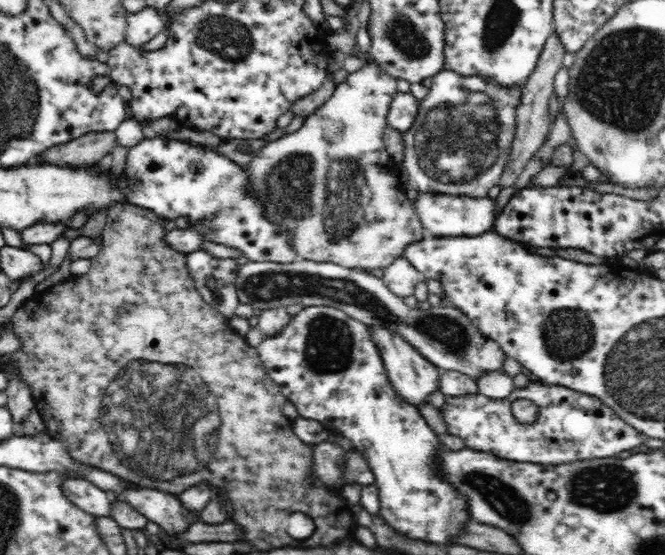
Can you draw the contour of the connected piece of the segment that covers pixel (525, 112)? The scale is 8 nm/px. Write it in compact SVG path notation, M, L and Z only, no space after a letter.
M555 31L550 34L550 38L546 40L542 52L538 58L538 62L528 77L525 84L521 88L521 99L517 106L517 123L515 124L514 138L512 139L510 156L508 164L504 168L504 174L499 181L501 188L516 184L516 180L520 178L520 174L524 171L526 164L545 143L549 132L551 131L550 124L550 107L548 102L552 98L554 79L556 73L562 68L562 60L566 54L563 44L560 42Z

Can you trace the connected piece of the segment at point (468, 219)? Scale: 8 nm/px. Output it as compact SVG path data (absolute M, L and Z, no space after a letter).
M420 193L414 209L427 235L436 238L454 238L456 236L480 236L493 231L496 222L496 202L488 197L470 198L468 196L450 196L446 194Z

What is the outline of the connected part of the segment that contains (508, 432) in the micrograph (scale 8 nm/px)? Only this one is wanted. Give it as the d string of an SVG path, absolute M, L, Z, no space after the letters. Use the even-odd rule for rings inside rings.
M530 382L523 388L514 388L504 398L490 398L480 392L466 396L448 396L439 412L447 425L448 434L462 438L465 448L490 453L497 457L514 461L515 463L532 464L568 464L568 462L588 461L600 458L614 457L618 452L635 450L644 445L646 436L632 428L615 410L606 406L599 398L580 394L574 389L558 384L545 382ZM528 399L538 405L538 418L528 425L516 421L510 404L514 400Z

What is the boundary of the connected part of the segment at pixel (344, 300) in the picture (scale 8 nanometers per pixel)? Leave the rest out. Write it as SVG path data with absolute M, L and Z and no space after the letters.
M302 258L288 264L248 261L240 266L234 287L239 303L250 304L252 309L260 309L261 312L293 304L330 306L342 310L368 326L381 326L399 334L441 371L455 370L476 379L486 372L502 370L502 362L507 357L502 347L484 336L464 313L445 305L428 310L408 308L381 278L364 273L362 269Z

